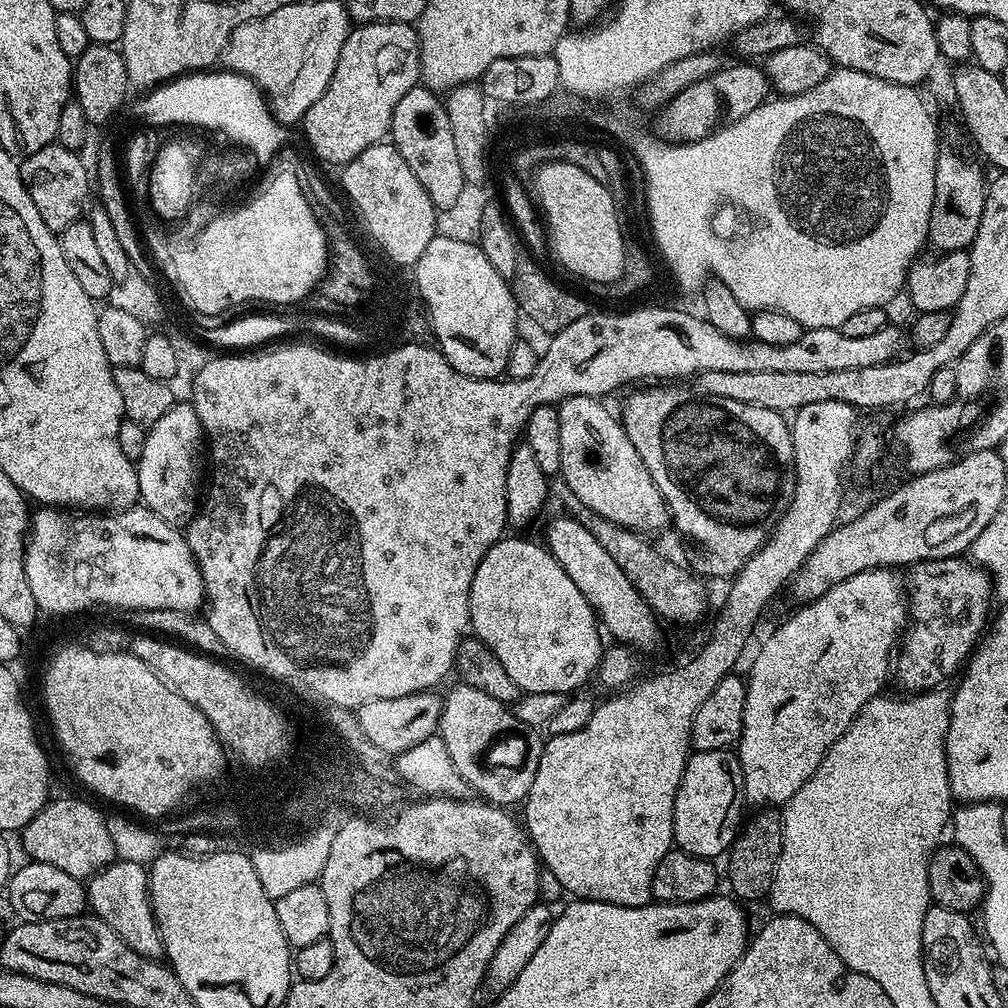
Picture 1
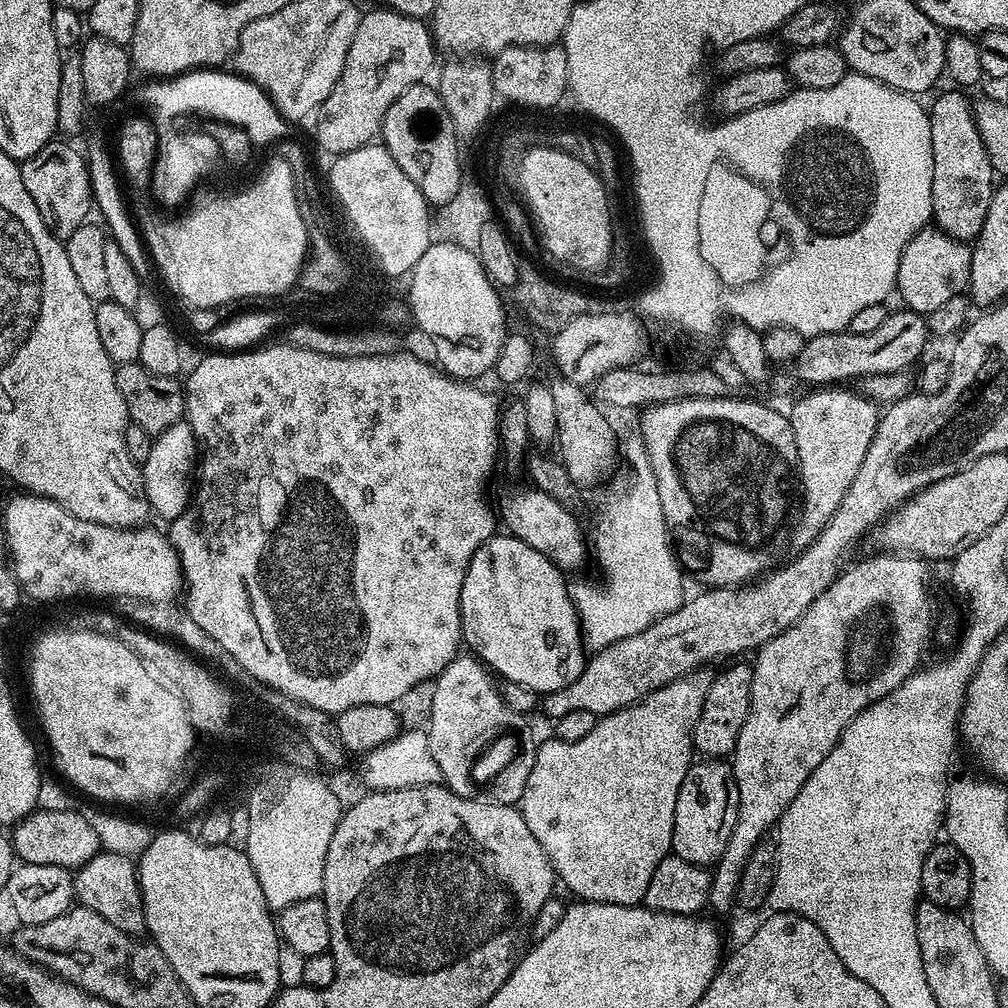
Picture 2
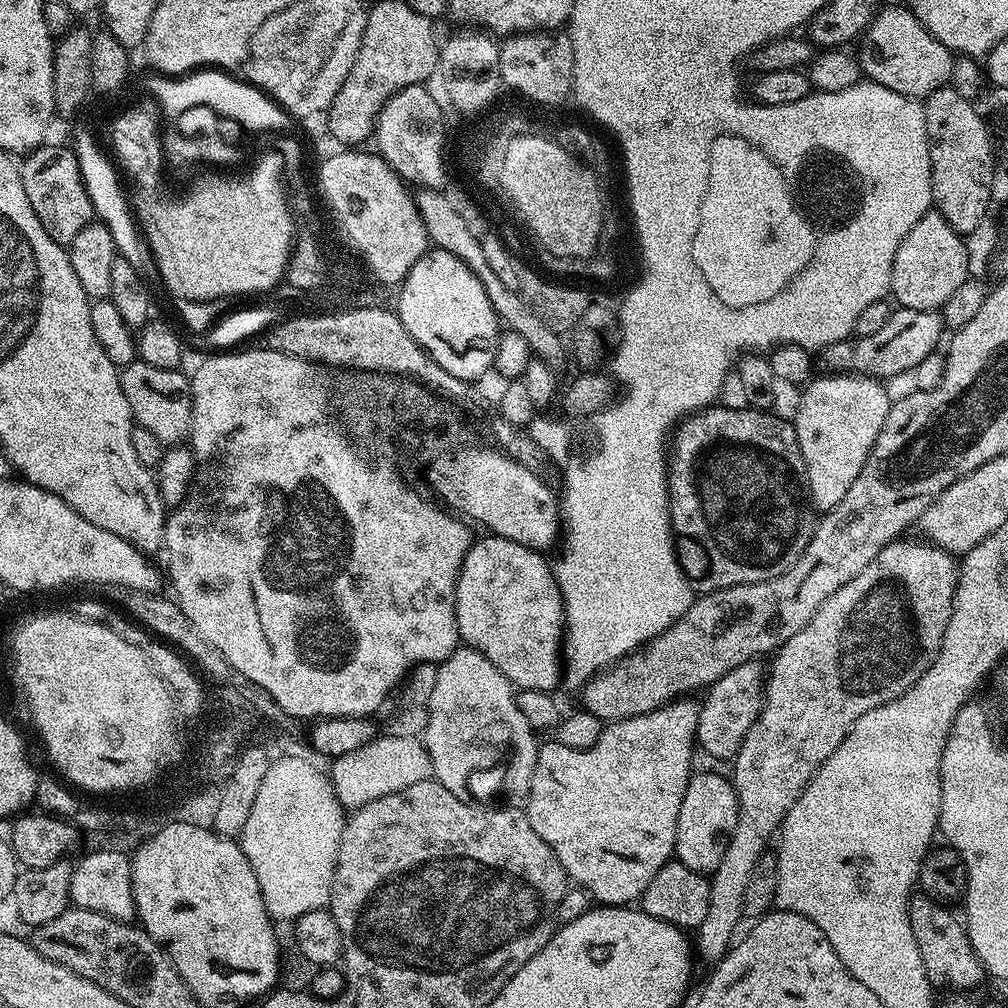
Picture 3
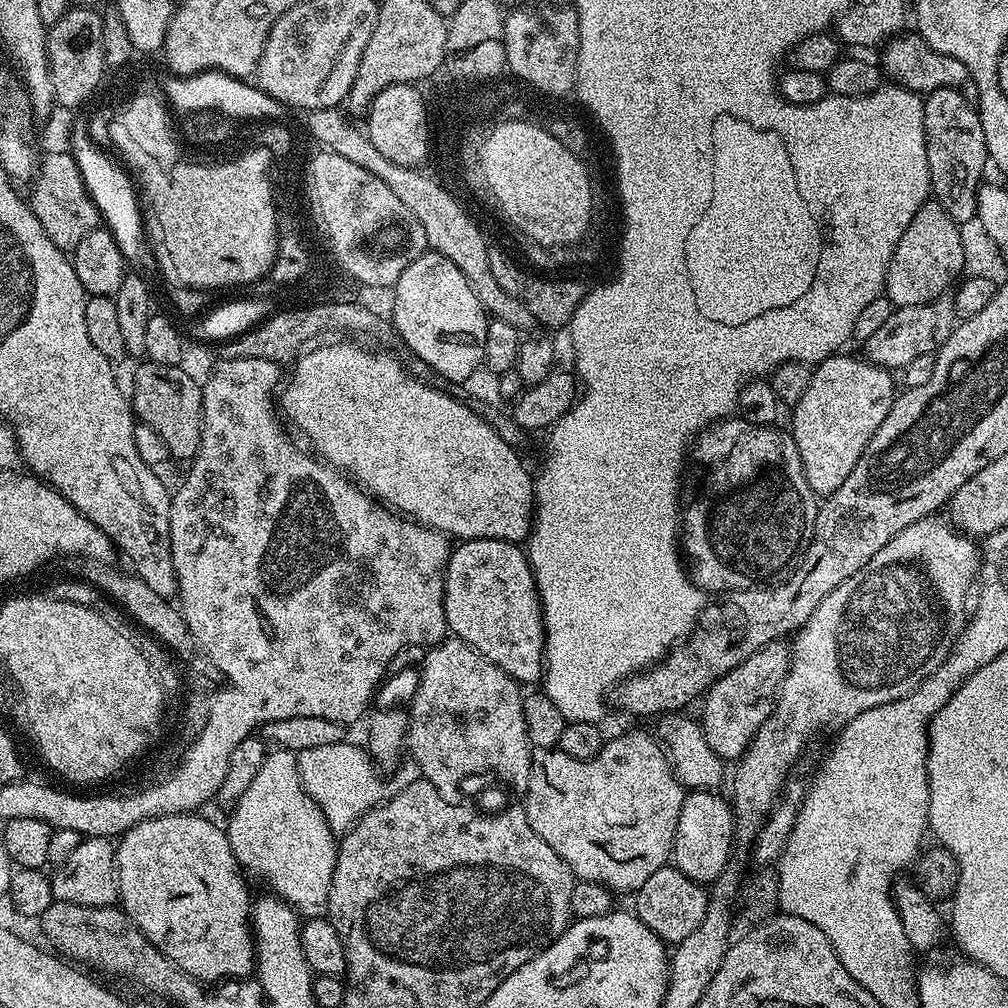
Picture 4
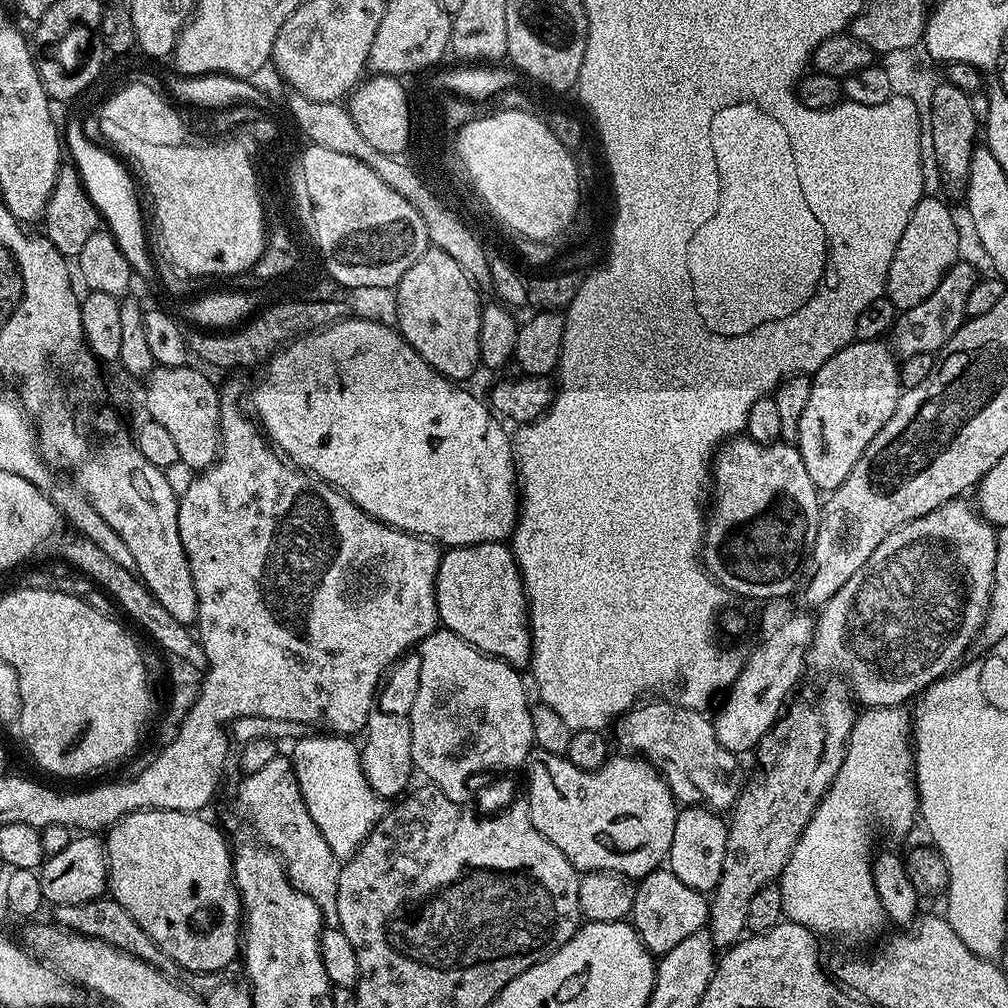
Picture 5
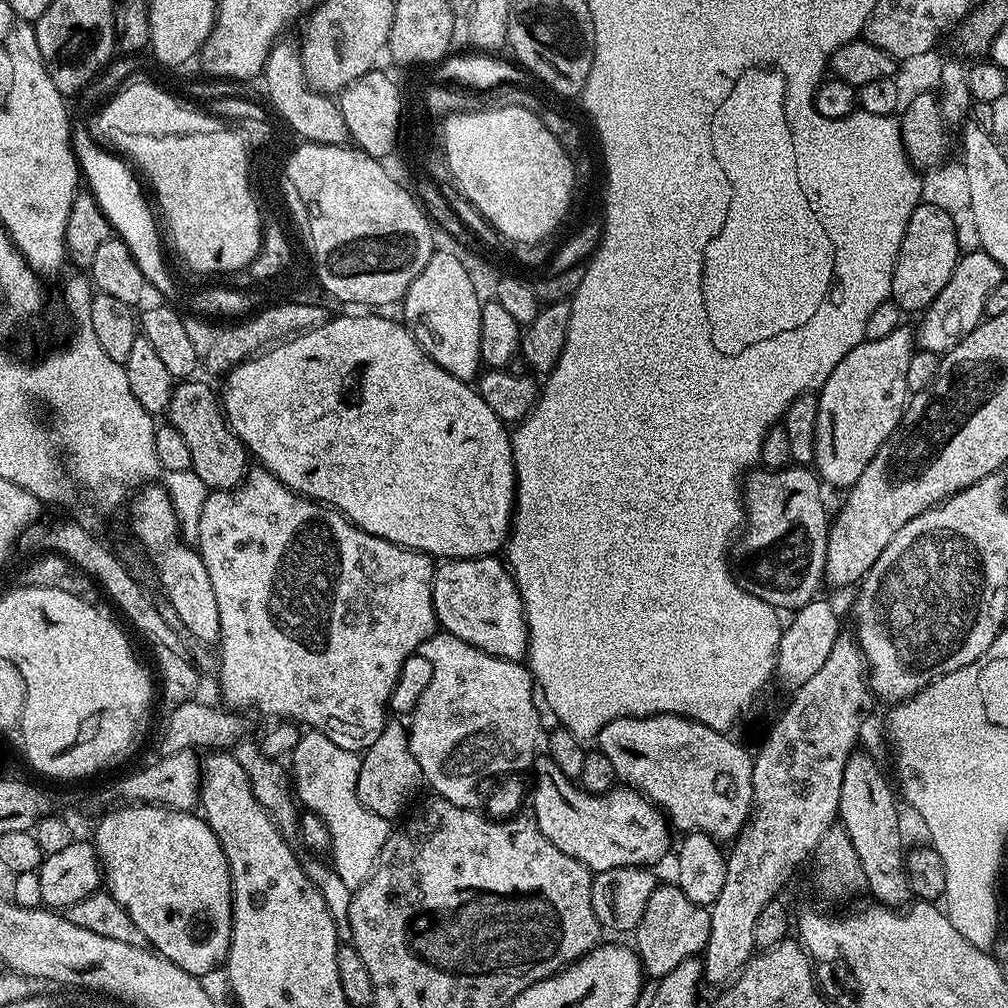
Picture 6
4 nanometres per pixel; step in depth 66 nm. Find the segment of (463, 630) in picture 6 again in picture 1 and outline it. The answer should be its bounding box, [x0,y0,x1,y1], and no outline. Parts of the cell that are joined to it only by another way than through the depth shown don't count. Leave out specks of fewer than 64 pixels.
[468,539,600,693]

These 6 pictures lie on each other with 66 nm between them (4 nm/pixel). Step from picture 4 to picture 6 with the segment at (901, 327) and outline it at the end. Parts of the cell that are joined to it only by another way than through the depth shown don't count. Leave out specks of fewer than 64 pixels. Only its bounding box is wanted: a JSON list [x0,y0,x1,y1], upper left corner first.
[914,250,1005,356]

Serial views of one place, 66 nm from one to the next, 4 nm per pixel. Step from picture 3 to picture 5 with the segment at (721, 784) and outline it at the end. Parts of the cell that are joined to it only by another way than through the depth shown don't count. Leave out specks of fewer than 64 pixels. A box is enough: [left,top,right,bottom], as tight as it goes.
[667,806,730,894]

